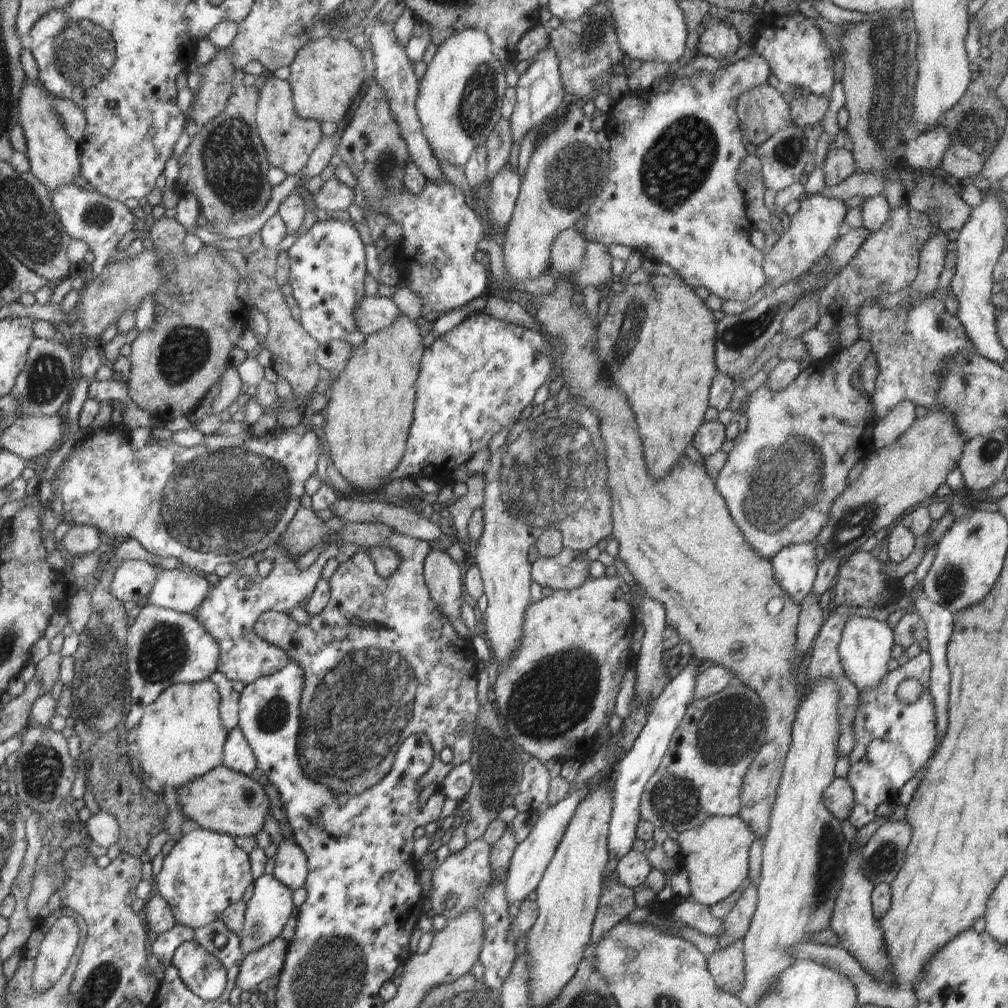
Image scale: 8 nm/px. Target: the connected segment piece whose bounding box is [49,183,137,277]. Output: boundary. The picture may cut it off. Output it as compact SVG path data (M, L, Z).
M75 184L62 186L54 193L49 193L54 209L57 211L64 231L72 240L82 240L96 257L92 262L89 275L98 276L108 265L109 259L117 250L122 237L131 230L134 231L136 216L124 203L114 201L95 191L88 192Z

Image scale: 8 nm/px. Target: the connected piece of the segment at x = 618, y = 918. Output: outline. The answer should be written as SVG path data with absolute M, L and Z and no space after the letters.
M610 855L605 869L604 890L590 938L592 946L596 945L616 924L625 920L637 907L633 890L618 882L616 875L618 865L619 860Z

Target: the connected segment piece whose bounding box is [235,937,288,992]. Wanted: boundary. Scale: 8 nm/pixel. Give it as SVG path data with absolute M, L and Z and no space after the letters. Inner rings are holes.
M279 937L256 952L248 954L239 967L235 986L243 992L254 991L262 981L281 972L288 944Z

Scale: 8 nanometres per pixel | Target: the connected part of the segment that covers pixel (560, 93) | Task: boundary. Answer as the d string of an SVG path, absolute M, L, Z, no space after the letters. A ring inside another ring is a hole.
M550 44L530 61L528 71L519 77L518 85L514 89L517 102L509 122L511 123L512 141L520 145L530 130L541 127L547 120L556 120L557 117L561 117L563 111L569 105L569 96L562 83L559 61Z

